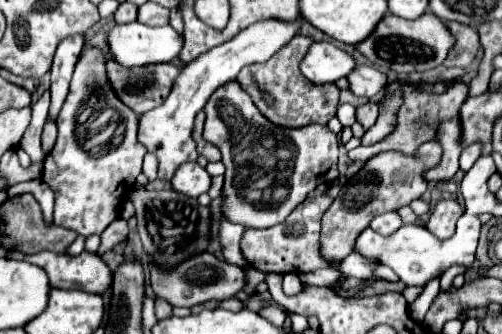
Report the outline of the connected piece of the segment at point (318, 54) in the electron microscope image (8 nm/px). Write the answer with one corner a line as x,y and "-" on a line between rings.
313,42
301,60
301,74
313,84
329,84
347,76
355,60
331,42

